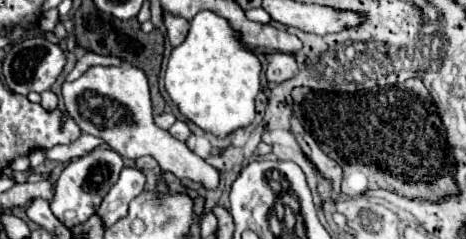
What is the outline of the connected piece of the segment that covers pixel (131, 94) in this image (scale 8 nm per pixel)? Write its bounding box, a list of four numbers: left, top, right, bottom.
[63,65,219,187]

